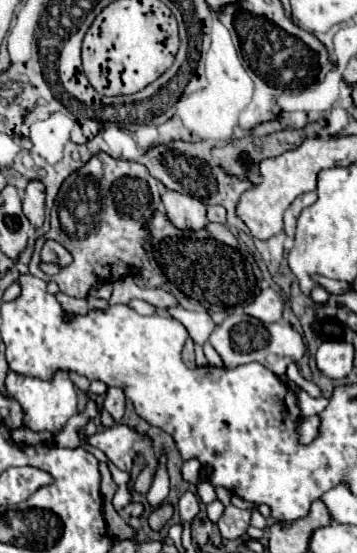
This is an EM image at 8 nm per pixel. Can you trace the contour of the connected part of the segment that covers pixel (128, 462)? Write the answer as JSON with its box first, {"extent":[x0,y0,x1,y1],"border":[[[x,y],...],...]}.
{"extent":[89,424,157,492],"border":[[[113,424],[111,428],[103,428],[89,436],[89,444],[99,448],[117,468],[131,472],[135,466],[135,458],[145,458],[145,466],[141,468],[139,476],[133,480],[133,488],[137,492],[147,492],[153,482],[153,472],[157,466],[155,452],[147,436],[139,434],[137,430],[125,424]]]}

